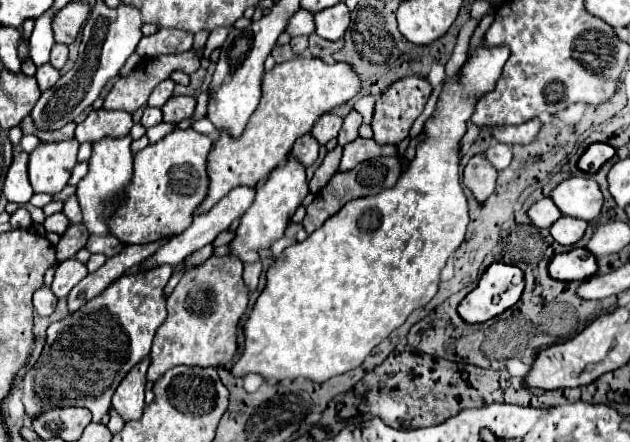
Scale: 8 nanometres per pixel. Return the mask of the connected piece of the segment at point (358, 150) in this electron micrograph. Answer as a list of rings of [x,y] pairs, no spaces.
[[[357,137],[347,147],[343,147],[343,157],[341,157],[341,163],[339,163],[337,171],[339,173],[351,171],[361,161],[367,161],[367,159],[373,159],[373,157],[381,157],[381,155],[397,155],[397,149],[393,145],[379,145],[373,139]]]

